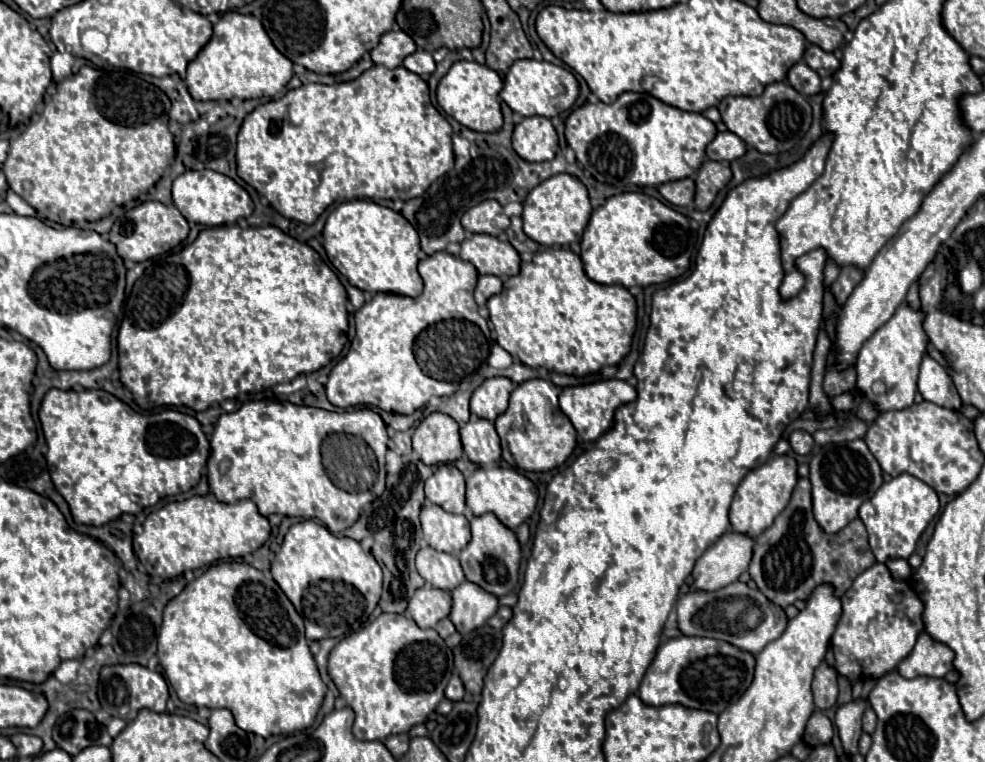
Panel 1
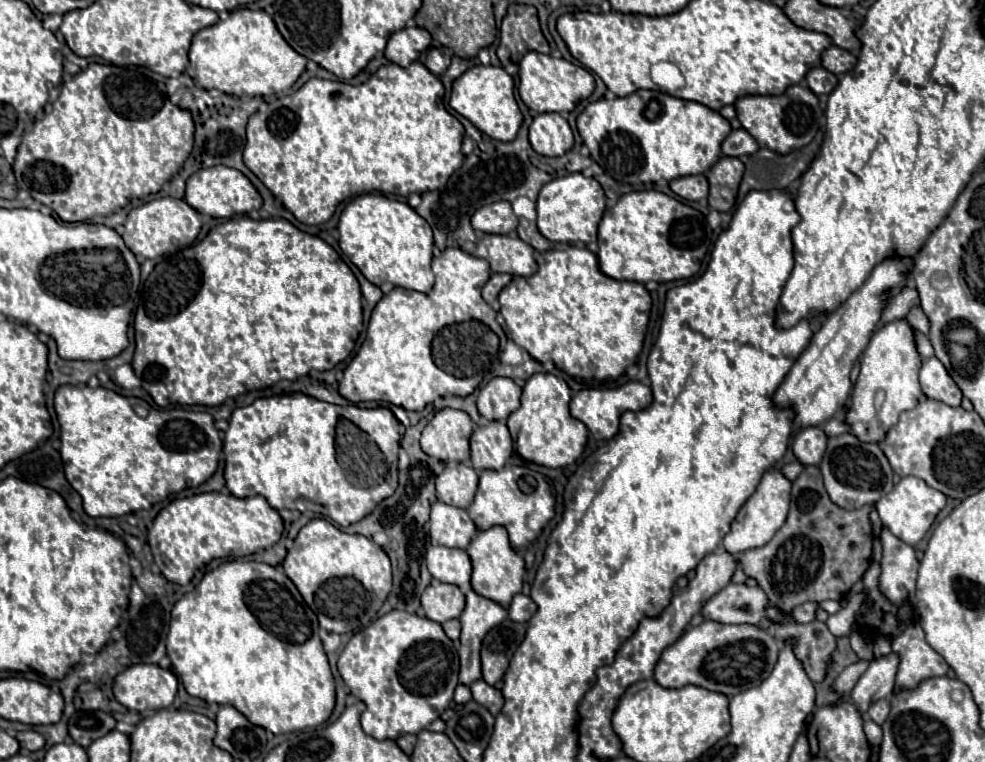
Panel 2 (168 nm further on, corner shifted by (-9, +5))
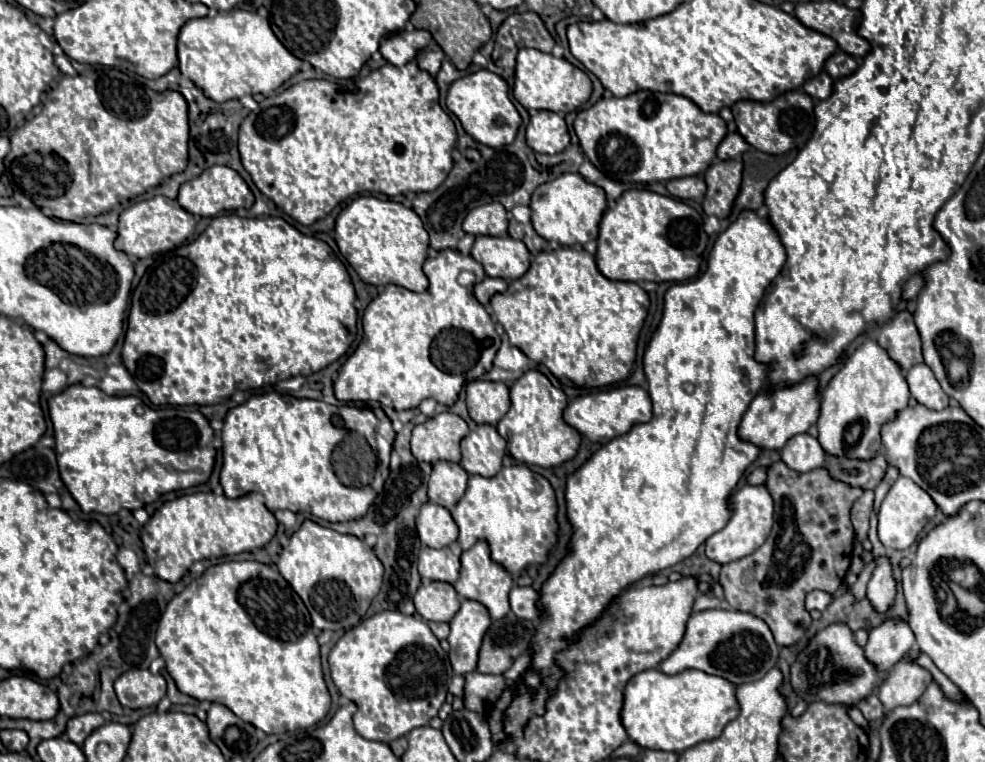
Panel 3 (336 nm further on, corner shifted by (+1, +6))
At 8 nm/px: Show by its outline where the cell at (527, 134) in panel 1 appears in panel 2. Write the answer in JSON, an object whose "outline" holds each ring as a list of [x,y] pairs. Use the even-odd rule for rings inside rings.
{"outline":[[[541,113],[529,127],[529,143],[539,155],[557,157],[573,147],[573,133],[559,113]]]}

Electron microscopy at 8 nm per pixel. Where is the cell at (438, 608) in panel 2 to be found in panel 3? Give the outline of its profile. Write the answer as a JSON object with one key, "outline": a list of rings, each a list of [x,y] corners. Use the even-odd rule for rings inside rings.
{"outline":[[[429,580],[419,586],[413,602],[421,618],[433,622],[451,622],[451,618],[461,606],[461,600],[451,584]]]}

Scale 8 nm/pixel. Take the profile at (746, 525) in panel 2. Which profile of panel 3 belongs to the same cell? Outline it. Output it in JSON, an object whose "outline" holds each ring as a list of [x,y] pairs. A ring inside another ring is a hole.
{"outline":[[[745,484],[741,490],[737,490],[731,496],[729,508],[731,508],[731,518],[725,524],[725,528],[715,532],[713,536],[709,536],[705,542],[707,558],[717,564],[741,560],[741,558],[753,554],[753,550],[757,550],[757,546],[761,546],[765,542],[765,538],[769,536],[769,530],[773,526],[773,498],[769,496],[765,486]]]}

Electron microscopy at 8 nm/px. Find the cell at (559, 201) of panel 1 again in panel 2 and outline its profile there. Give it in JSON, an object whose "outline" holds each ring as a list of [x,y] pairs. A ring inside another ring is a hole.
{"outline":[[[571,173],[553,179],[539,191],[537,199],[537,229],[549,241],[559,243],[591,243],[597,239],[597,225],[605,211],[605,193],[593,177]]]}

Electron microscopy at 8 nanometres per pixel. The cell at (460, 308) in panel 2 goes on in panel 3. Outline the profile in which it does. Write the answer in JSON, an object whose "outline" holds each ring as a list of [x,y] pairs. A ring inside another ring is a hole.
{"outline":[[[441,250],[423,264],[423,271],[429,276],[429,290],[423,294],[395,284],[385,286],[365,310],[363,344],[357,346],[339,370],[335,380],[337,400],[377,400],[395,410],[417,408],[425,398],[453,406],[463,384],[491,370],[501,338],[491,316],[473,296],[473,288],[457,282],[461,270],[475,272],[477,280],[485,278],[483,266],[471,256],[463,256],[459,250]]]}

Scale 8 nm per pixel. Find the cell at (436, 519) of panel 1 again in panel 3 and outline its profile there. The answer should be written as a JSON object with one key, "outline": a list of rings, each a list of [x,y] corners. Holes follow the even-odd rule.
{"outline":[[[427,502],[417,516],[417,534],[429,548],[445,548],[457,540],[459,528],[447,508]]]}

